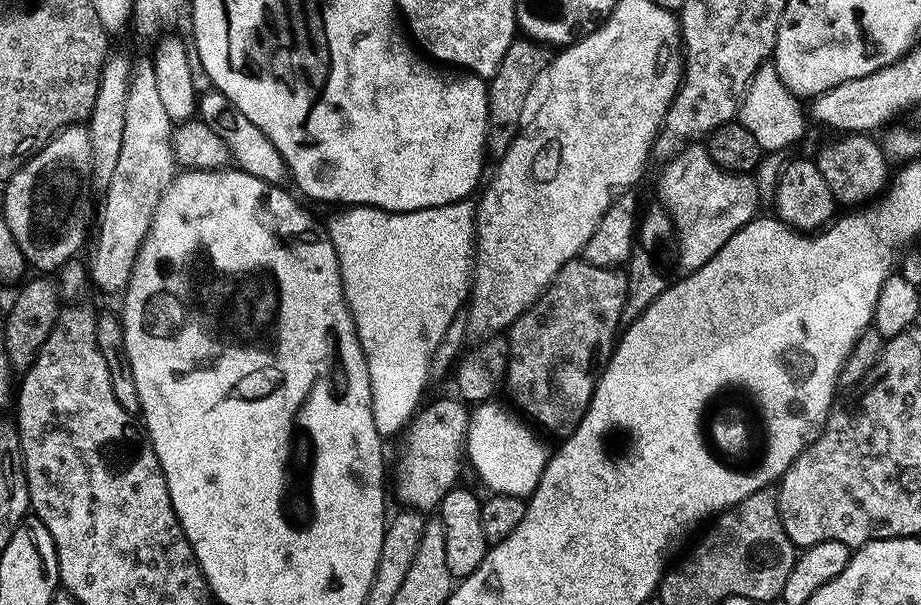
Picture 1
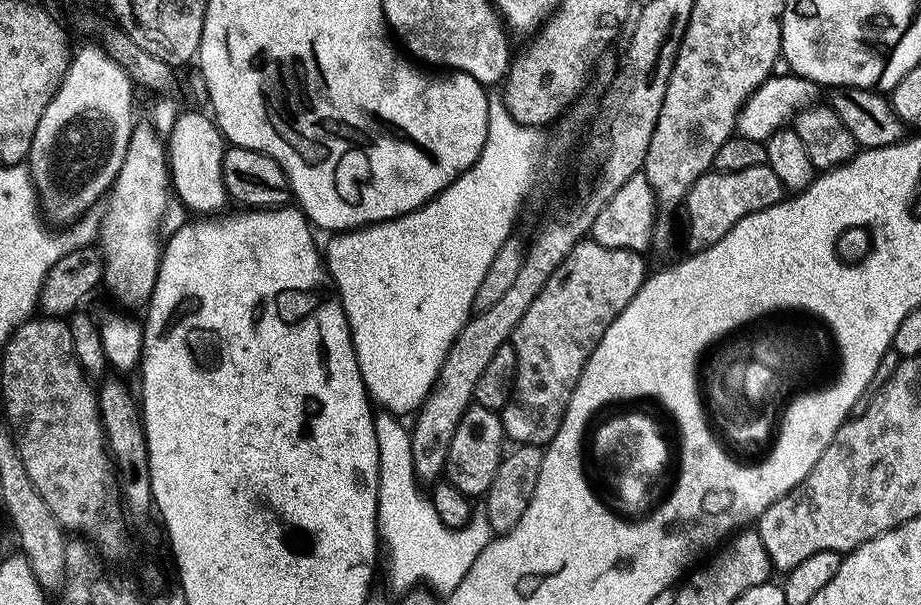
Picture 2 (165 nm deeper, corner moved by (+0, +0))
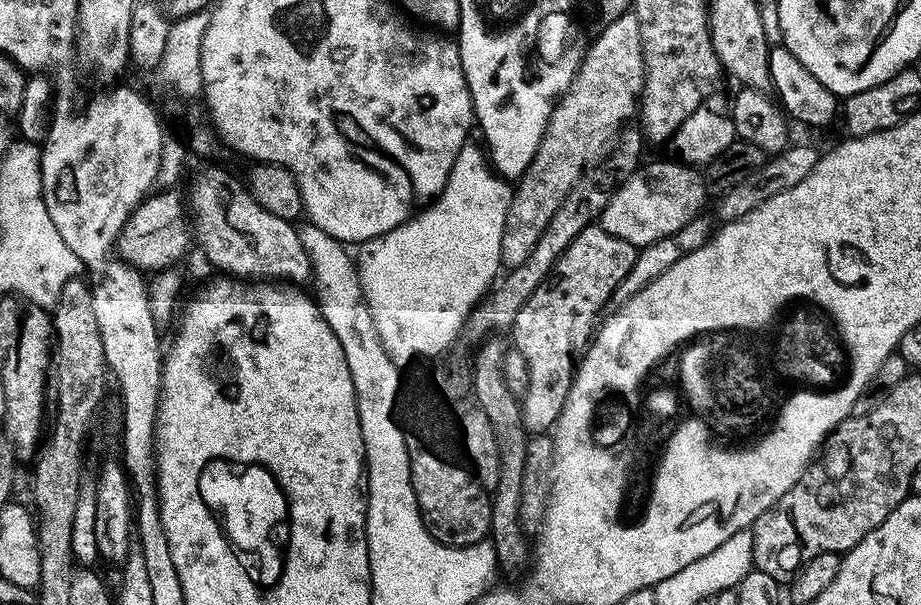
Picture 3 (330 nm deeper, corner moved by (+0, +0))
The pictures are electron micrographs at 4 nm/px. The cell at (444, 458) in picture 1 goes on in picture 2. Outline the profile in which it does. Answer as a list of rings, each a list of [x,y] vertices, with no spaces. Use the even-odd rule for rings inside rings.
[[[473,403],[465,410],[453,441],[450,442],[448,460],[444,466],[447,483],[454,485],[462,495],[469,498],[483,497],[490,490],[490,482],[494,482],[494,474],[498,474],[500,457],[506,452],[504,444],[506,437],[500,412],[491,412],[486,410],[486,406]]]

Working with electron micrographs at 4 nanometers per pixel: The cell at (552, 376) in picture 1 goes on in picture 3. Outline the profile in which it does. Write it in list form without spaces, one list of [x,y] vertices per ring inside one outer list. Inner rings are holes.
[[[599,223],[591,224],[586,230],[582,230],[582,234],[578,234],[578,238],[574,238],[574,242],[570,242],[570,246],[566,246],[548,277],[538,285],[534,294],[530,294],[522,310],[518,310],[510,335],[511,343],[520,351],[522,358],[526,358],[526,366],[530,366],[528,391],[522,397],[524,428],[530,434],[548,434],[555,429],[558,418],[566,406],[572,382],[576,379],[576,369],[594,339],[598,321],[601,319],[600,311],[609,307],[618,282],[622,282],[630,266],[634,266],[637,251],[633,244],[610,234]]]

